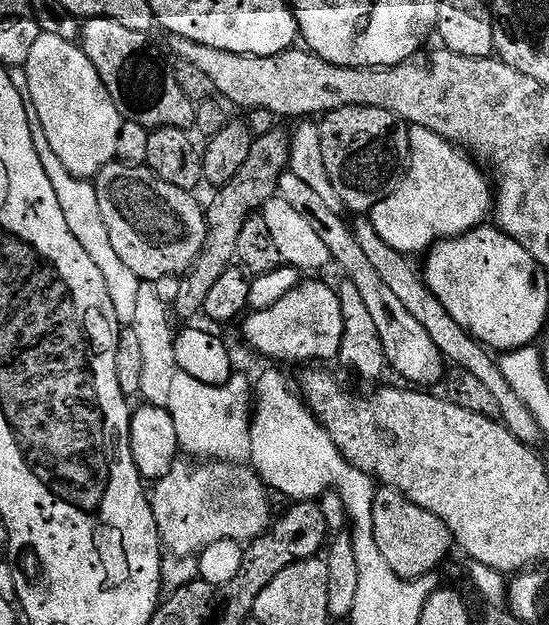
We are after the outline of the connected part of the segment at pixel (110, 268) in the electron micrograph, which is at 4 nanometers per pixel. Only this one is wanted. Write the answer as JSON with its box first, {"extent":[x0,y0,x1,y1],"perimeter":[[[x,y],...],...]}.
{"extent":[27,117,141,327],"perimeter":[[[27,117],[37,155],[41,158],[41,166],[45,166],[45,174],[49,174],[49,182],[53,182],[57,202],[61,202],[61,210],[65,213],[65,222],[69,222],[69,230],[73,238],[77,238],[77,242],[85,246],[85,252],[89,254],[89,258],[93,259],[97,268],[101,270],[101,274],[105,275],[109,296],[113,301],[119,324],[122,327],[130,327],[135,320],[137,294],[141,281],[133,270],[118,257],[113,249],[113,242],[109,242],[109,230],[105,230],[105,218],[101,218],[101,206],[97,206],[97,190],[94,183],[78,180],[73,174],[69,174],[69,170],[65,170],[65,165],[58,160],[57,154],[53,154],[53,149],[50,148],[49,141],[45,138],[45,130],[41,130],[41,118]]]}

